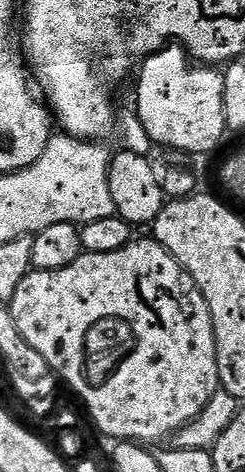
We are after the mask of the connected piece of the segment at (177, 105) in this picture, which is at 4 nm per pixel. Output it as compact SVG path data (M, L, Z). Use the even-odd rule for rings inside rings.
M170 43L141 62L136 116L148 139L163 150L210 153L228 133L222 114L224 79L217 68L195 63L181 44Z

